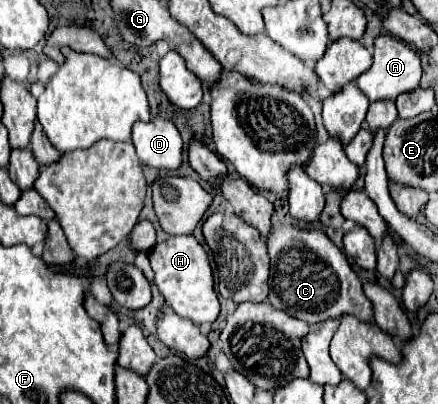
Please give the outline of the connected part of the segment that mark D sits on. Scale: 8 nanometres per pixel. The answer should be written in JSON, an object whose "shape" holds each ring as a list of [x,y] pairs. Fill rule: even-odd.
{"shape":[[[152,119],[148,123],[138,121],[132,127],[132,141],[136,147],[136,153],[142,163],[156,167],[156,169],[178,169],[182,163],[182,137],[176,129],[176,125],[168,119]]]}

